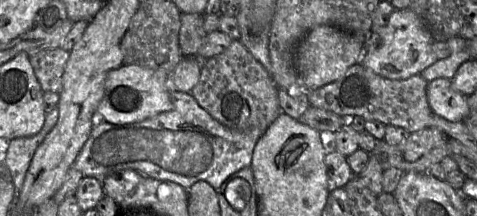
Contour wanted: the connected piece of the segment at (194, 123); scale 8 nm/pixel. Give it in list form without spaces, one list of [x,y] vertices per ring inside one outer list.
[[[171,89],[170,98],[173,104],[172,110],[162,112],[160,114],[157,114],[153,117],[150,117],[140,122],[118,125],[118,124],[109,123],[104,120],[97,120],[96,124],[93,126],[91,130],[89,138],[87,139],[80,153],[78,154],[73,164],[73,167],[79,170],[84,177],[93,177],[101,182],[104,180],[104,178],[106,178],[111,174],[118,173],[127,169],[132,169],[156,180],[179,184],[180,186],[182,186],[187,190],[194,183],[198,181],[206,181],[214,189],[217,190],[221,187],[224,181],[228,179],[231,175],[235,174],[236,172],[240,171],[243,168],[251,166],[254,148],[257,142],[259,141],[259,139],[261,138],[261,136],[263,135],[261,131],[237,131],[222,125],[197,103],[197,101],[195,100],[195,98],[192,96],[191,93],[186,93],[186,92],[178,91],[176,89]]]

